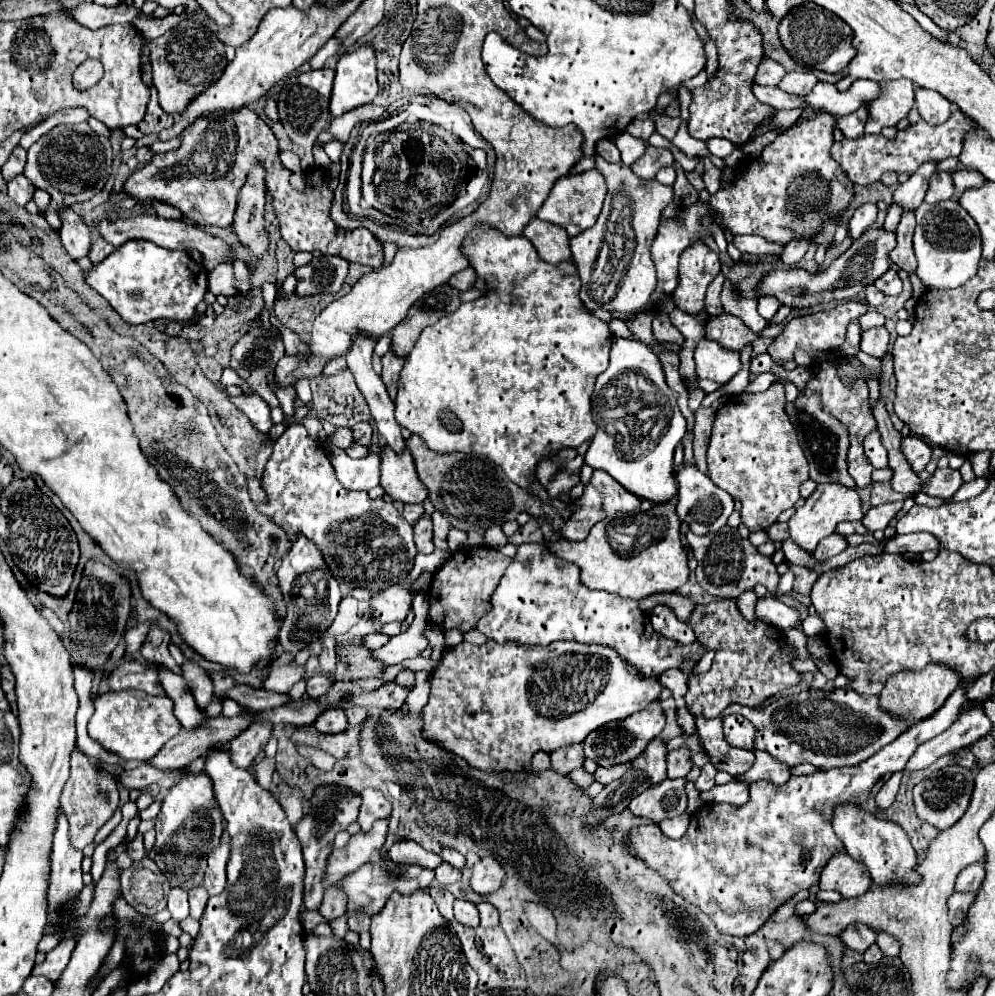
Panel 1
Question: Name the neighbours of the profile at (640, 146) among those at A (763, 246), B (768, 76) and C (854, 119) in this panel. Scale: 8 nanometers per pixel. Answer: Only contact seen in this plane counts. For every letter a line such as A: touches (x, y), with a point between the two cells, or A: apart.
A: apart
B: apart
C: apart

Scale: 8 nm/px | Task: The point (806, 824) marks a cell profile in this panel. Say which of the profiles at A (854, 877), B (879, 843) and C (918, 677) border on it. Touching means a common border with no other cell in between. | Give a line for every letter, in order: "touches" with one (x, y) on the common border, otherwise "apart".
A: touches (826, 863)
B: touches (831, 822)
C: touches (939, 706)

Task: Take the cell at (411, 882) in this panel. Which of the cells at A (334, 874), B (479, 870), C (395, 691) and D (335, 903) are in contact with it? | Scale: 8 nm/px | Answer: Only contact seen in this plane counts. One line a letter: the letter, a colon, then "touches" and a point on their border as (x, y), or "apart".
A: touches (357, 869)
B: apart
C: apart
D: touches (346, 897)

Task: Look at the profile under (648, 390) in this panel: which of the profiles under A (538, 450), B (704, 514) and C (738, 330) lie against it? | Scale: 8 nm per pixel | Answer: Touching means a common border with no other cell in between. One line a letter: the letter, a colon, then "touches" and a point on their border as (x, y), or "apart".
A: touches (593, 390)
B: touches (676, 482)
C: apart

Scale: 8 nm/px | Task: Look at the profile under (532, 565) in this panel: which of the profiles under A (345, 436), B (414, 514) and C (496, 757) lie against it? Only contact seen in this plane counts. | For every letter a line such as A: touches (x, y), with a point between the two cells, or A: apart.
A: apart
B: apart
C: touches (581, 643)

